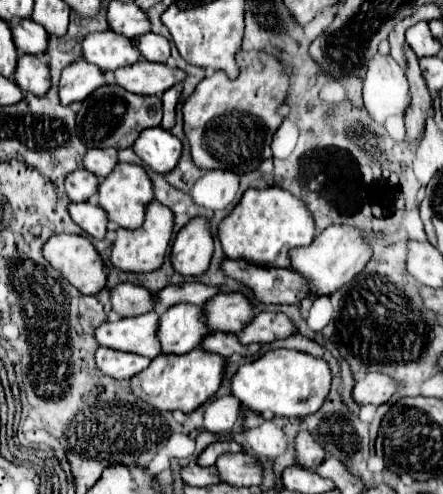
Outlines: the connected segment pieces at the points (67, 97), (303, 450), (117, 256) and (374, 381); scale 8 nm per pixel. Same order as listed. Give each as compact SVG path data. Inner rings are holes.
M85 60L69 64L59 80L59 98L63 106L71 106L75 102L85 100L95 88L103 86L105 78L93 64L87 64Z
M301 428L295 438L295 454L297 454L295 464L301 468L307 468L307 470L315 470L325 458L323 448L319 444L315 444L313 436L305 428Z
M151 202L145 210L145 222L141 228L137 228L135 232L127 232L125 228L117 230L117 238L111 250L111 264L123 272L137 272L137 274L157 270L163 264L163 258L171 240L171 232L173 232L171 210L159 202Z
M371 372L365 378L361 378L361 380L355 382L351 396L361 406L365 406L365 404L381 406L381 404L385 404L393 396L393 392L397 388L399 388L399 384L395 384L389 376Z

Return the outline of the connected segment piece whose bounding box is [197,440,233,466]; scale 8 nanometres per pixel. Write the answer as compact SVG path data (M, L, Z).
M219 440L219 442L207 446L207 448L197 456L197 464L199 464L199 466L213 466L215 460L217 460L221 454L233 450L231 446L233 446L233 442L229 442L229 440Z

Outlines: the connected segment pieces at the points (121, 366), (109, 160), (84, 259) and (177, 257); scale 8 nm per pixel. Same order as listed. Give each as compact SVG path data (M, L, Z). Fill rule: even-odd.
M99 348L95 352L95 362L105 376L111 376L115 380L129 380L131 376L145 370L151 360L139 354L125 354L115 352L111 348Z
M91 148L83 156L83 166L97 178L105 178L117 164L117 150L115 148Z
M53 234L43 244L43 258L75 284L83 294L97 294L105 286L103 262L89 238L73 234Z
M193 218L179 230L171 248L173 270L181 276L201 276L209 268L213 254L213 238L209 224L203 218Z

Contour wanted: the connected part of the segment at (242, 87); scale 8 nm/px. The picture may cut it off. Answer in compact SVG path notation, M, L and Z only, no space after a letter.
M239 50L235 60L239 66L239 76L235 80L229 80L223 72L203 78L185 100L181 112L183 130L189 140L195 166L203 170L217 168L247 174L257 170L263 160L271 158L271 138L283 122L275 110L285 100L287 76L283 66L263 52Z

